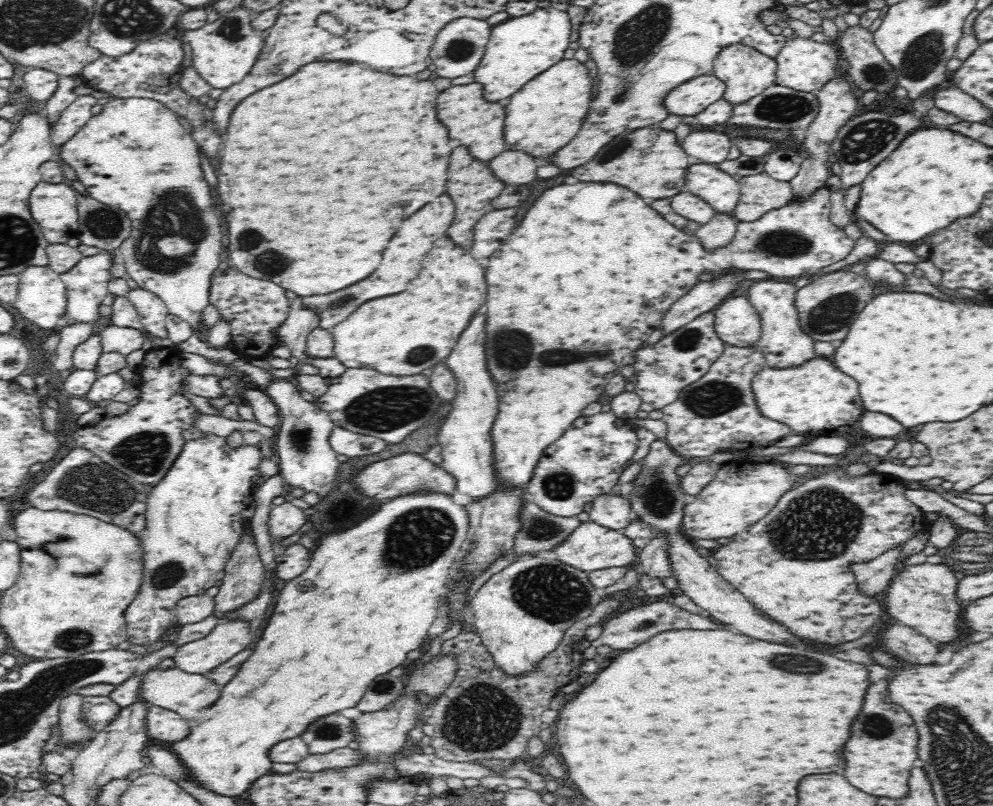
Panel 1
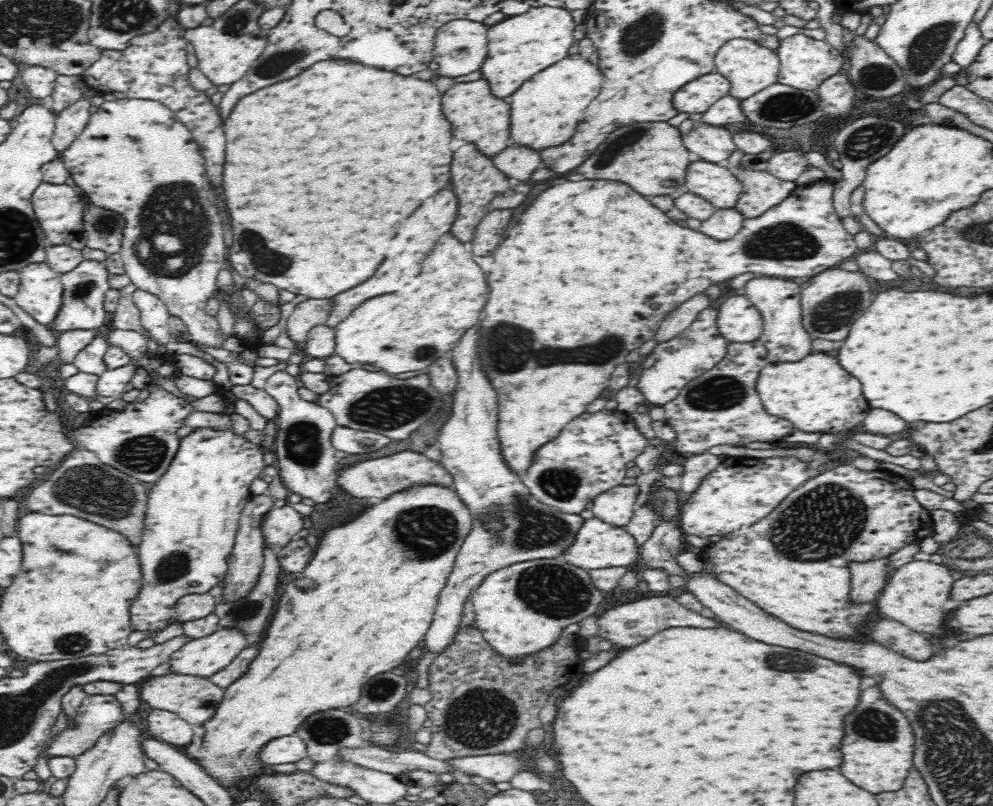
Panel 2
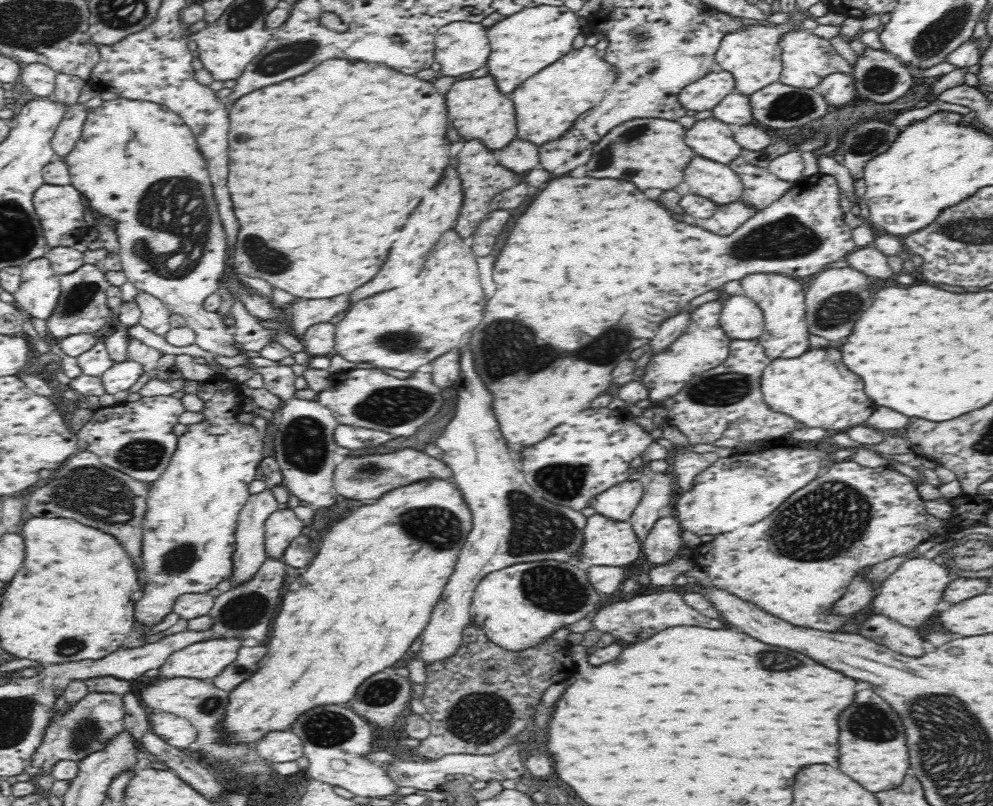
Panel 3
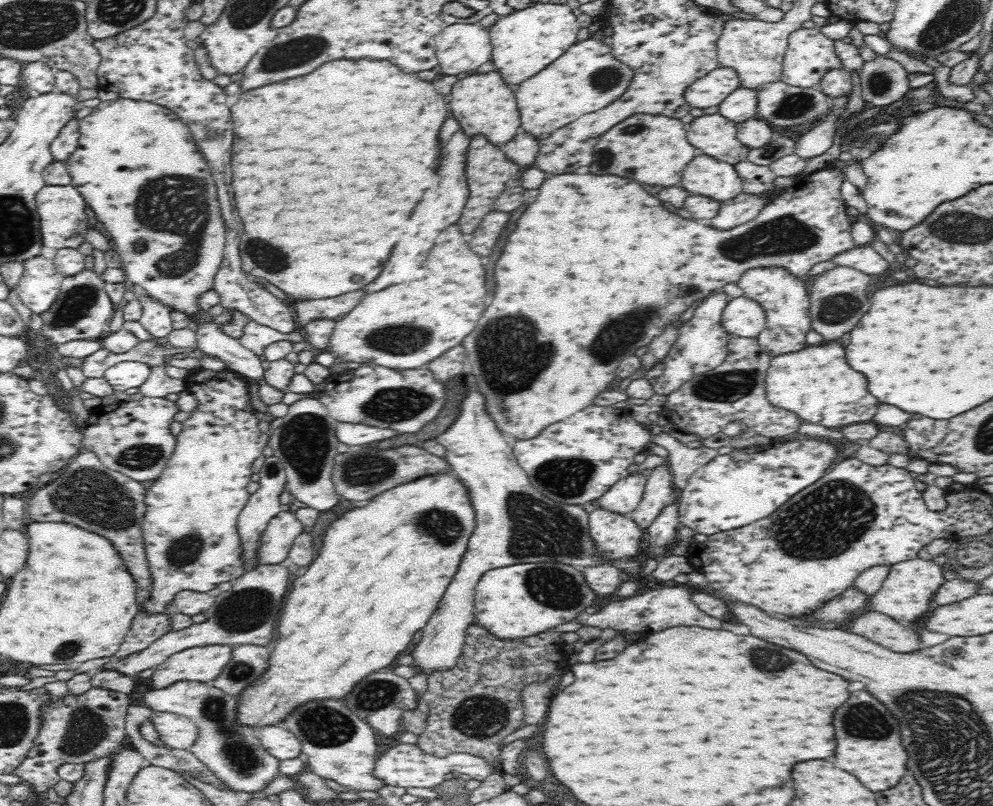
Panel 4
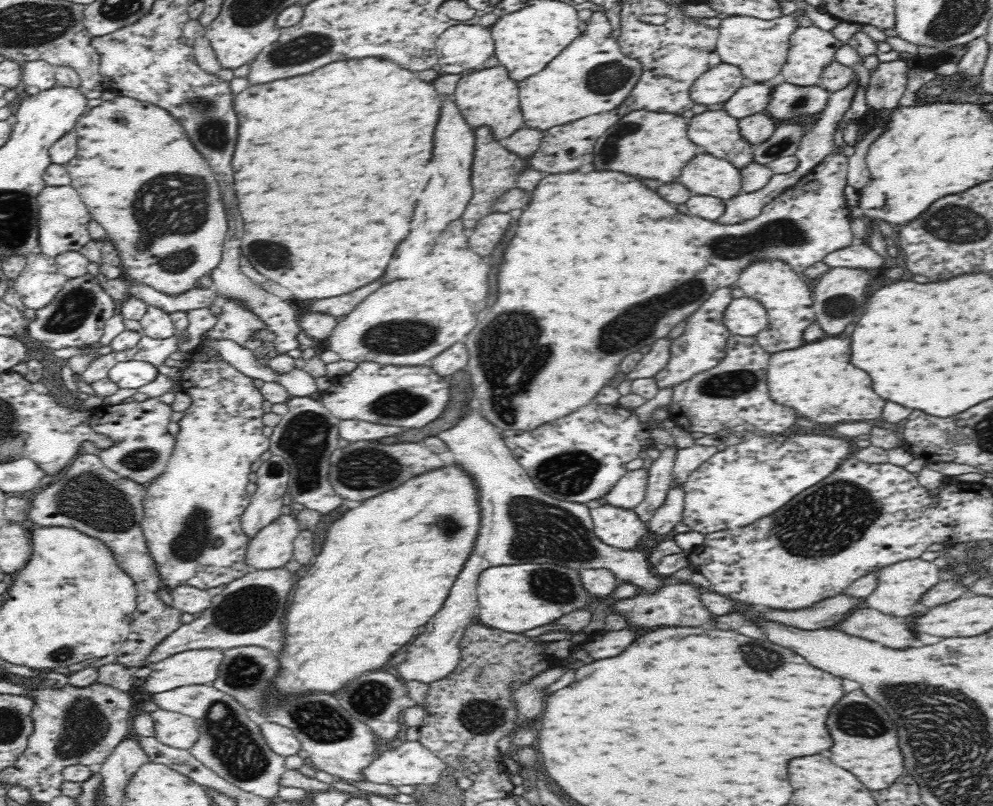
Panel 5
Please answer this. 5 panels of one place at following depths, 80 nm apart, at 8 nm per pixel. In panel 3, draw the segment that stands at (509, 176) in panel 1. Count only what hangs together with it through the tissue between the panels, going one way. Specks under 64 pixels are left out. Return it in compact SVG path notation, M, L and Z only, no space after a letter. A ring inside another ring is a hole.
M512 140L508 146L494 151L498 162L504 168L524 174L538 166L538 146L534 146L529 140Z

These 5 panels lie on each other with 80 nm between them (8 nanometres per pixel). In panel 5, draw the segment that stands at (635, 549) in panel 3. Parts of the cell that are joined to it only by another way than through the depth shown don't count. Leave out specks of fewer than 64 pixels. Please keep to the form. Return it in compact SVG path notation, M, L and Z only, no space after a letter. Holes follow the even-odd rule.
M602 502L598 508L590 509L591 517L594 523L594 532L596 536L610 546L615 548L636 548L638 542L642 540L644 534L648 534L648 522L644 522L634 509L624 509L623 507L616 507Z

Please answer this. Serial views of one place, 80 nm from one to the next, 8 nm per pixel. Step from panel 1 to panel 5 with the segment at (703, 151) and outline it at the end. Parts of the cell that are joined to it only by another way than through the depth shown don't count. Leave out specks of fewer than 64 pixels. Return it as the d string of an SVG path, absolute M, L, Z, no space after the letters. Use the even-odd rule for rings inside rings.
M726 109L706 110L688 120L688 136L708 154L744 169L754 164L753 145L743 138L739 120Z

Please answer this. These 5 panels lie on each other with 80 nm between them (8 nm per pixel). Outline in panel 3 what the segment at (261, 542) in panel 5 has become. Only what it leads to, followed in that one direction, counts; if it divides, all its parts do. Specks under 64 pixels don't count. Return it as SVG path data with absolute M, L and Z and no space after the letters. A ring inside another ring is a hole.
M276 510L265 522L266 558L281 559L290 543L306 532L306 527L293 510Z

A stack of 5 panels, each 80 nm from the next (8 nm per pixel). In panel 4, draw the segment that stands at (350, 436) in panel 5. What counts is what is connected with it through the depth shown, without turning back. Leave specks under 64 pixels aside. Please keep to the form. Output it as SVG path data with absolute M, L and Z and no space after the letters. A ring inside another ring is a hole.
M339 422L337 424L336 437L338 441L350 446L361 446L380 442L386 438L396 436L398 432L390 428L378 428L378 426L366 426L355 422Z

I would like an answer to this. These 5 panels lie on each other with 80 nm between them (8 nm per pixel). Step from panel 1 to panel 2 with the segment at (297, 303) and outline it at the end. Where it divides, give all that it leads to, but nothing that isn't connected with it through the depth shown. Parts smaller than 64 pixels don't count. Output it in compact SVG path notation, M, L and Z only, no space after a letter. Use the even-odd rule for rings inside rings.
M307 299L294 306L292 314L286 320L288 336L300 345L297 354L304 355L302 344L306 340L308 331L318 324L326 324L330 313L333 311L335 300L330 299Z

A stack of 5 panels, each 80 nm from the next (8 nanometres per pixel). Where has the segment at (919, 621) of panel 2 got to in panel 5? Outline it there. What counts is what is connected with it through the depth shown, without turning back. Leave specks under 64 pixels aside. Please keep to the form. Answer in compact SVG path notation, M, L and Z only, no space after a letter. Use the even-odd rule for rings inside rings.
M920 557L896 562L890 566L878 567L874 570L874 575L878 579L876 588L860 606L870 606L880 612L894 614L894 616L910 616L914 614L912 608L919 608L920 604L916 606L916 602L920 600L920 596L940 582L940 570L932 561L929 562Z

